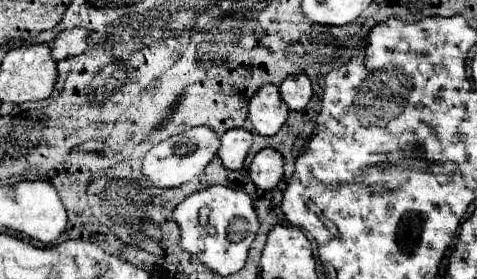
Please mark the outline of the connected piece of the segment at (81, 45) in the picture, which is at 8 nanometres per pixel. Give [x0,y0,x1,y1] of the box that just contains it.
[51,28,87,62]

